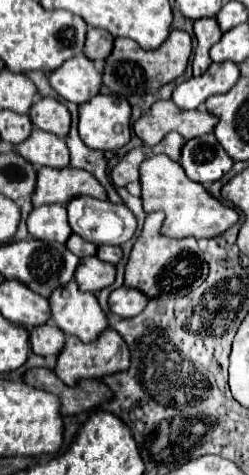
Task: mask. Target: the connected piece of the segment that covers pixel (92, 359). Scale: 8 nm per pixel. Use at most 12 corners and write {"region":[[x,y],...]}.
{"region":[[104,329],[96,341],[66,337],[54,373],[72,385],[130,365],[126,341]]}

